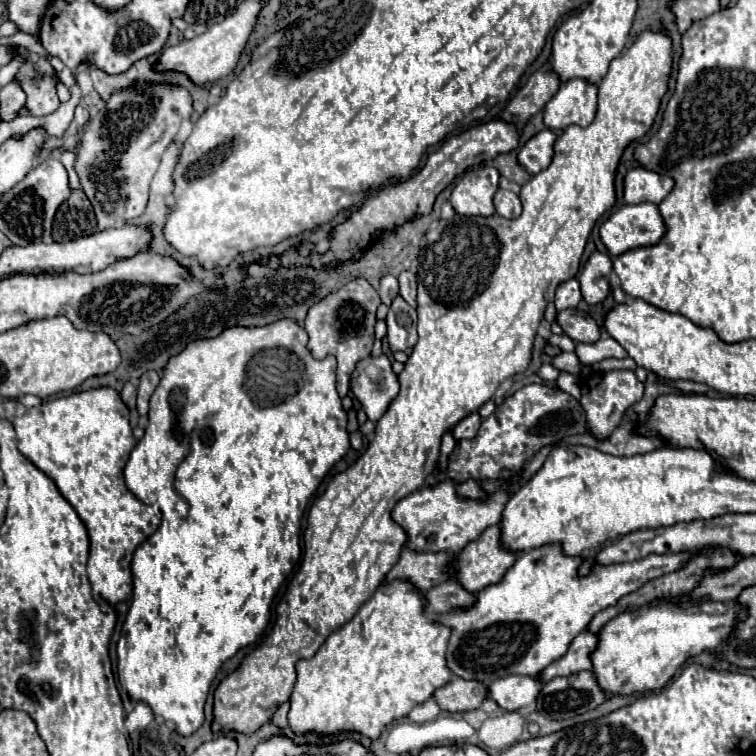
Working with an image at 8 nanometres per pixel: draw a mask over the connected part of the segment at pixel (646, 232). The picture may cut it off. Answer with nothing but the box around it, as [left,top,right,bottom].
[600,203,666,257]

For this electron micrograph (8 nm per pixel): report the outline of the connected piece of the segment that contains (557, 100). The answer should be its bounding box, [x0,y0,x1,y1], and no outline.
[544,79,596,129]

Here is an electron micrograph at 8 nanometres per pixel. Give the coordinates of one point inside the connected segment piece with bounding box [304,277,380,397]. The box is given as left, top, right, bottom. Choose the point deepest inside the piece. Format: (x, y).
(342, 324)

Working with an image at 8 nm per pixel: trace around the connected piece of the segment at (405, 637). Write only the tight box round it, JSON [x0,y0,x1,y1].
[288,581,452,741]

